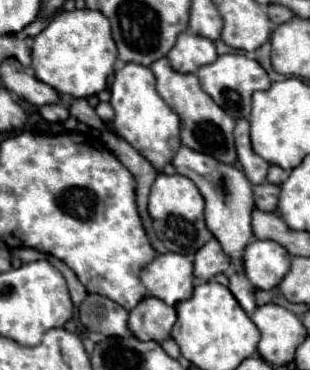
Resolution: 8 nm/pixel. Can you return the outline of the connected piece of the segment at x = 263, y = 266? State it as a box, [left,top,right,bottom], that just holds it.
[245,240,291,290]

